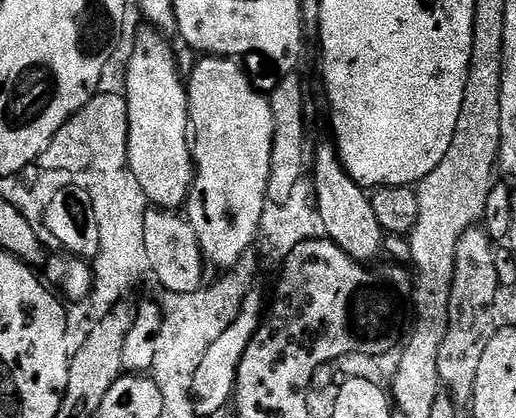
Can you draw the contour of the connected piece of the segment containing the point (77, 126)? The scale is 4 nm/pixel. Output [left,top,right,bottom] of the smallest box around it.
[36,92,128,176]

